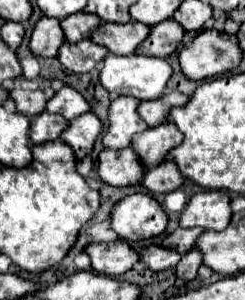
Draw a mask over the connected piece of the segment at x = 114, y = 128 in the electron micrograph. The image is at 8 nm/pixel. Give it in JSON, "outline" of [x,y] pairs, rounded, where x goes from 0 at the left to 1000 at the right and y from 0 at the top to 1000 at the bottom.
{"outline":[[[478,323],[445,363],[445,430],[420,443],[420,483],[445,497],[527,490],[543,457],[600,430],[600,410],[559,377],[559,330]]]}

